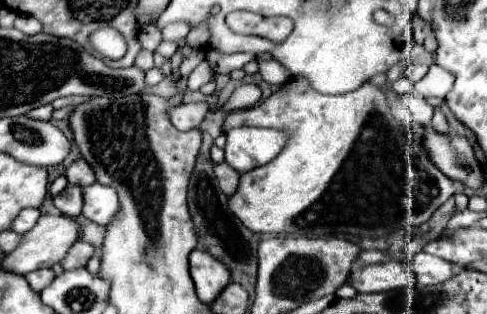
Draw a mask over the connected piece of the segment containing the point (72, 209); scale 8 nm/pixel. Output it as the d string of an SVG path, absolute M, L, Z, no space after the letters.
M67 186L61 194L57 194L53 198L55 206L67 214L67 216L79 216L81 214L81 206L83 206L83 196L81 196L81 188L79 186Z

